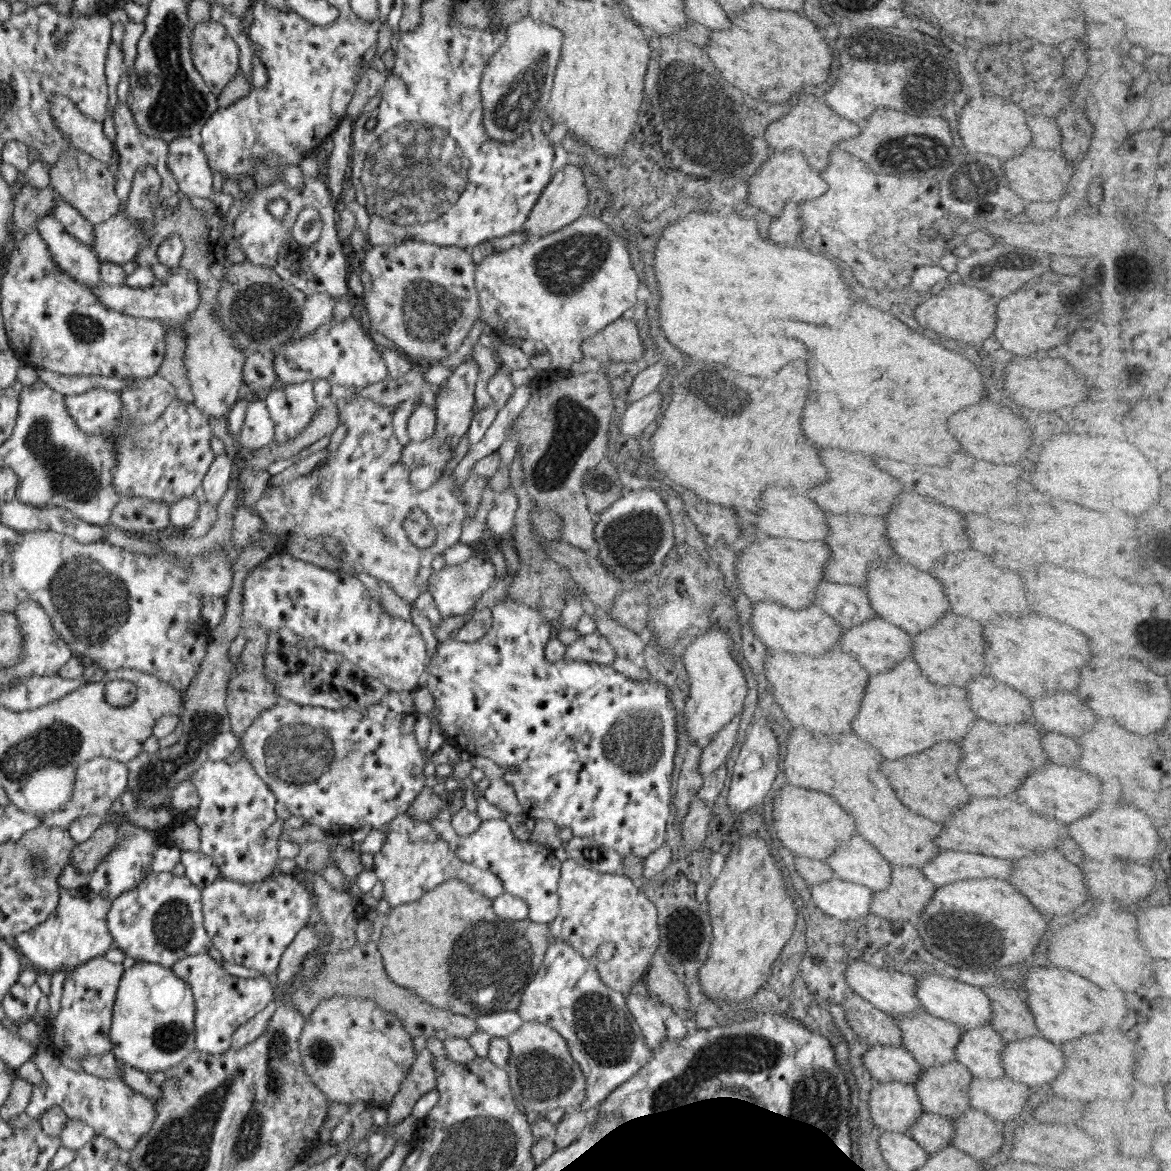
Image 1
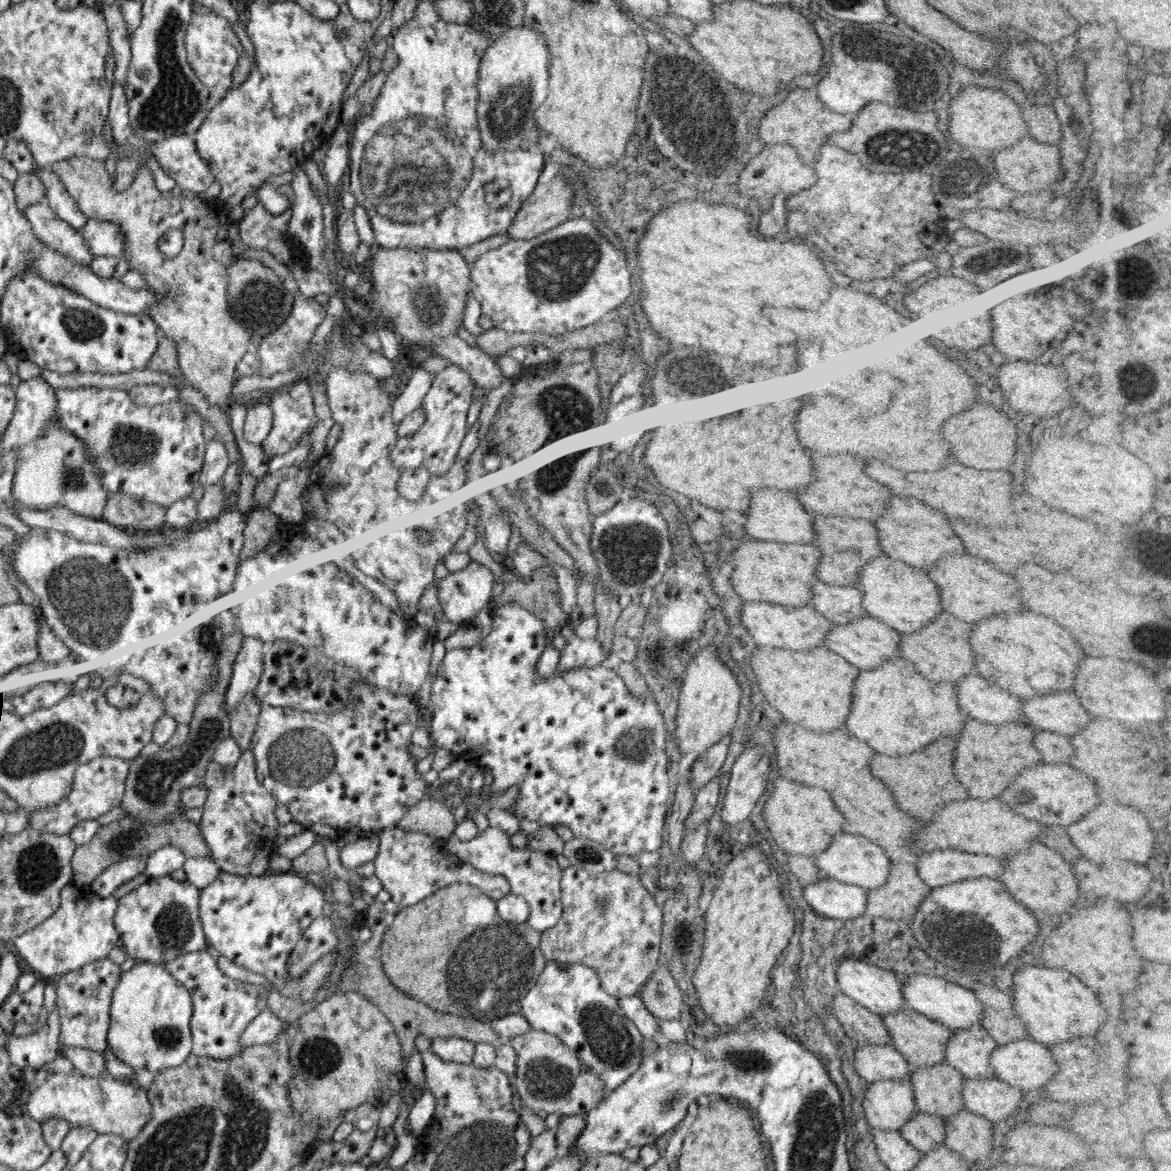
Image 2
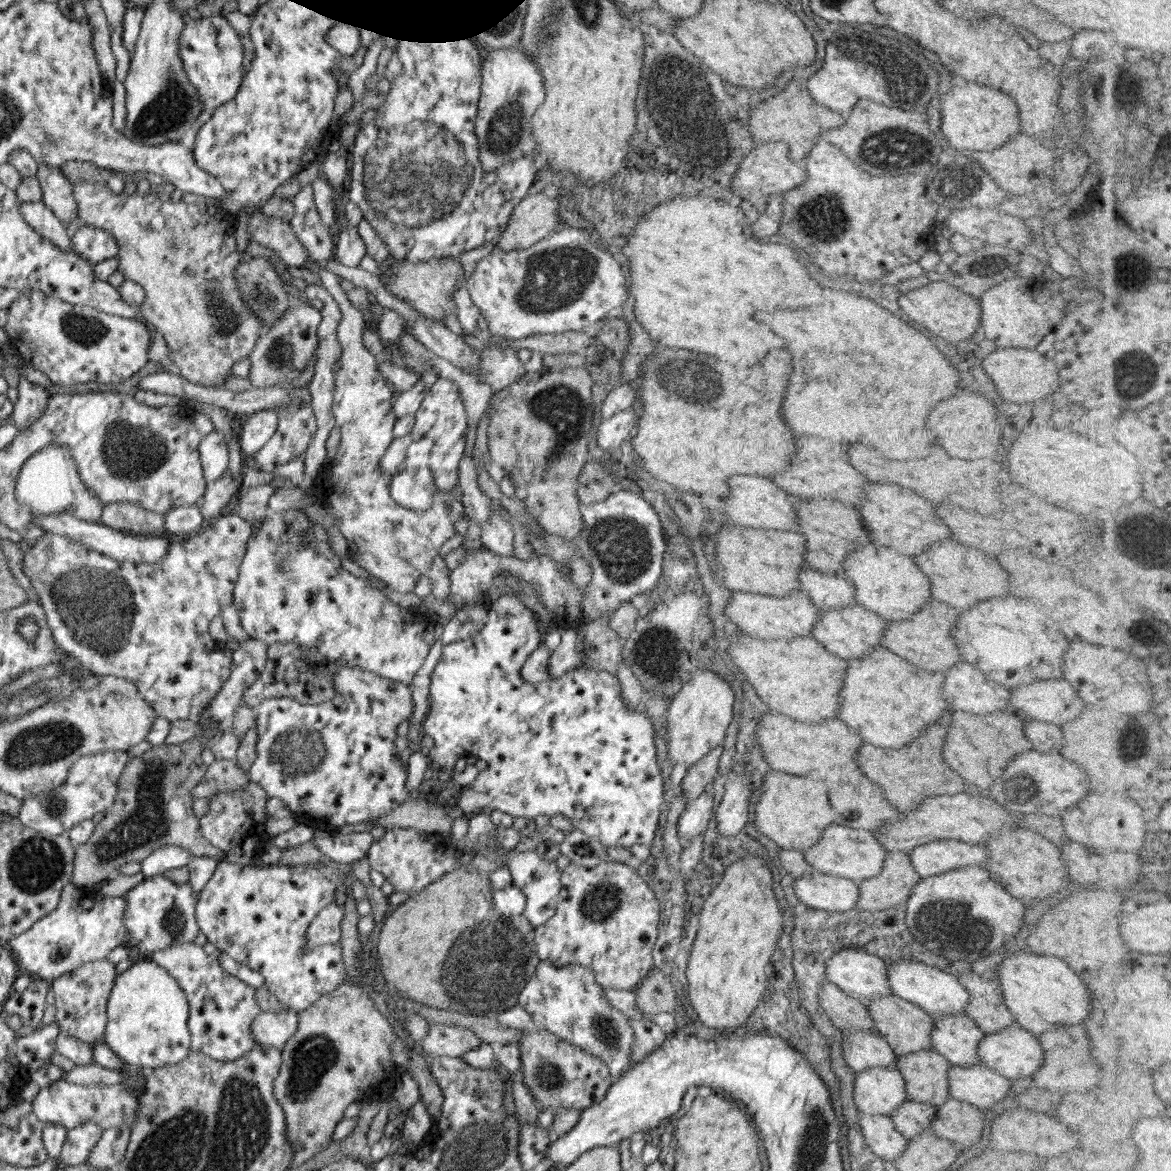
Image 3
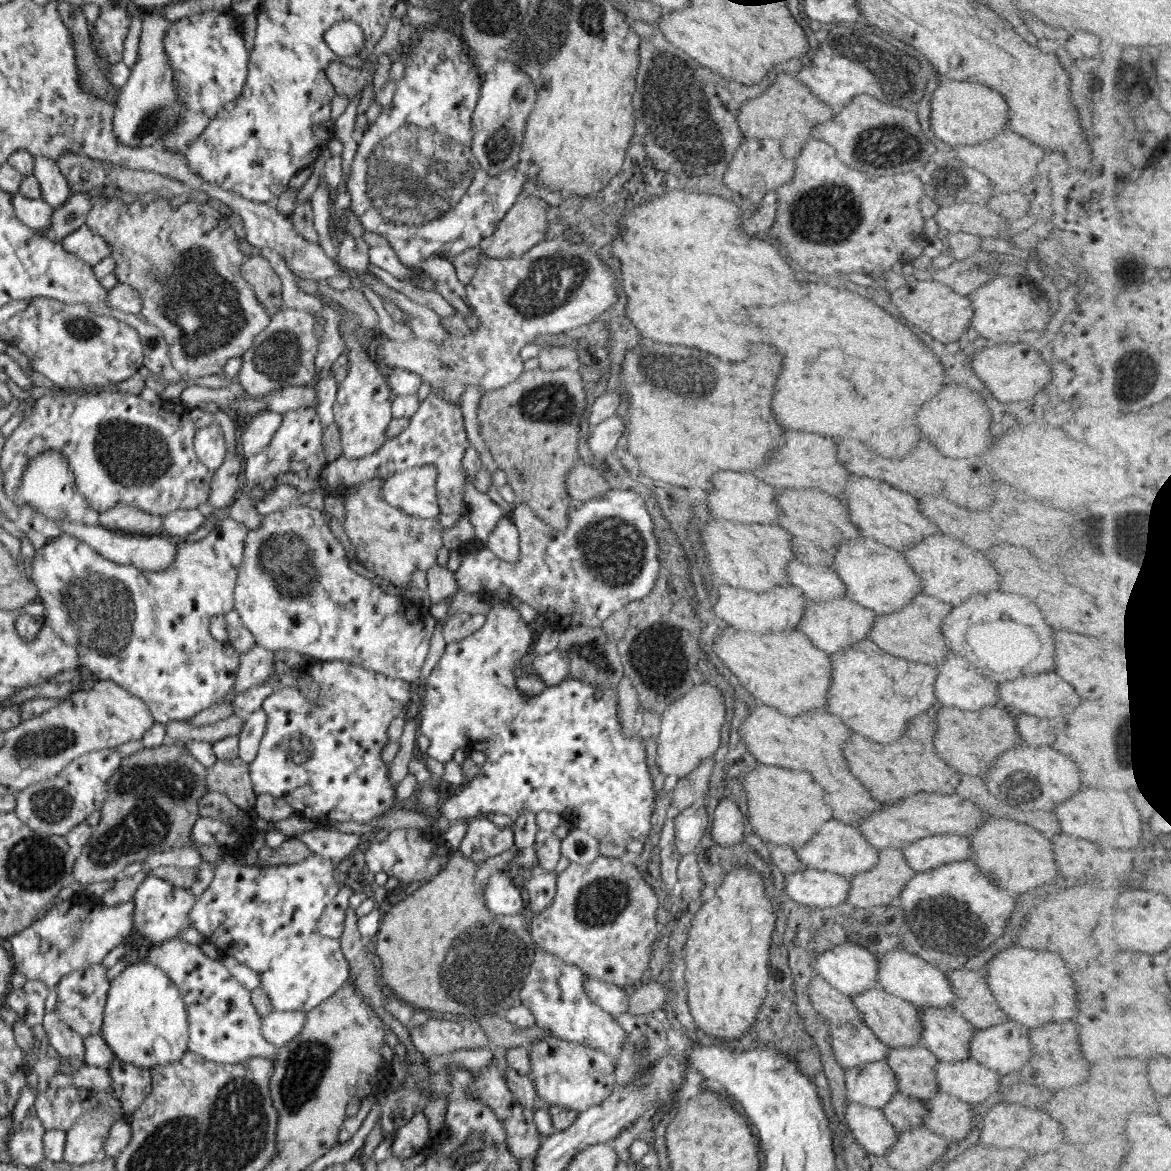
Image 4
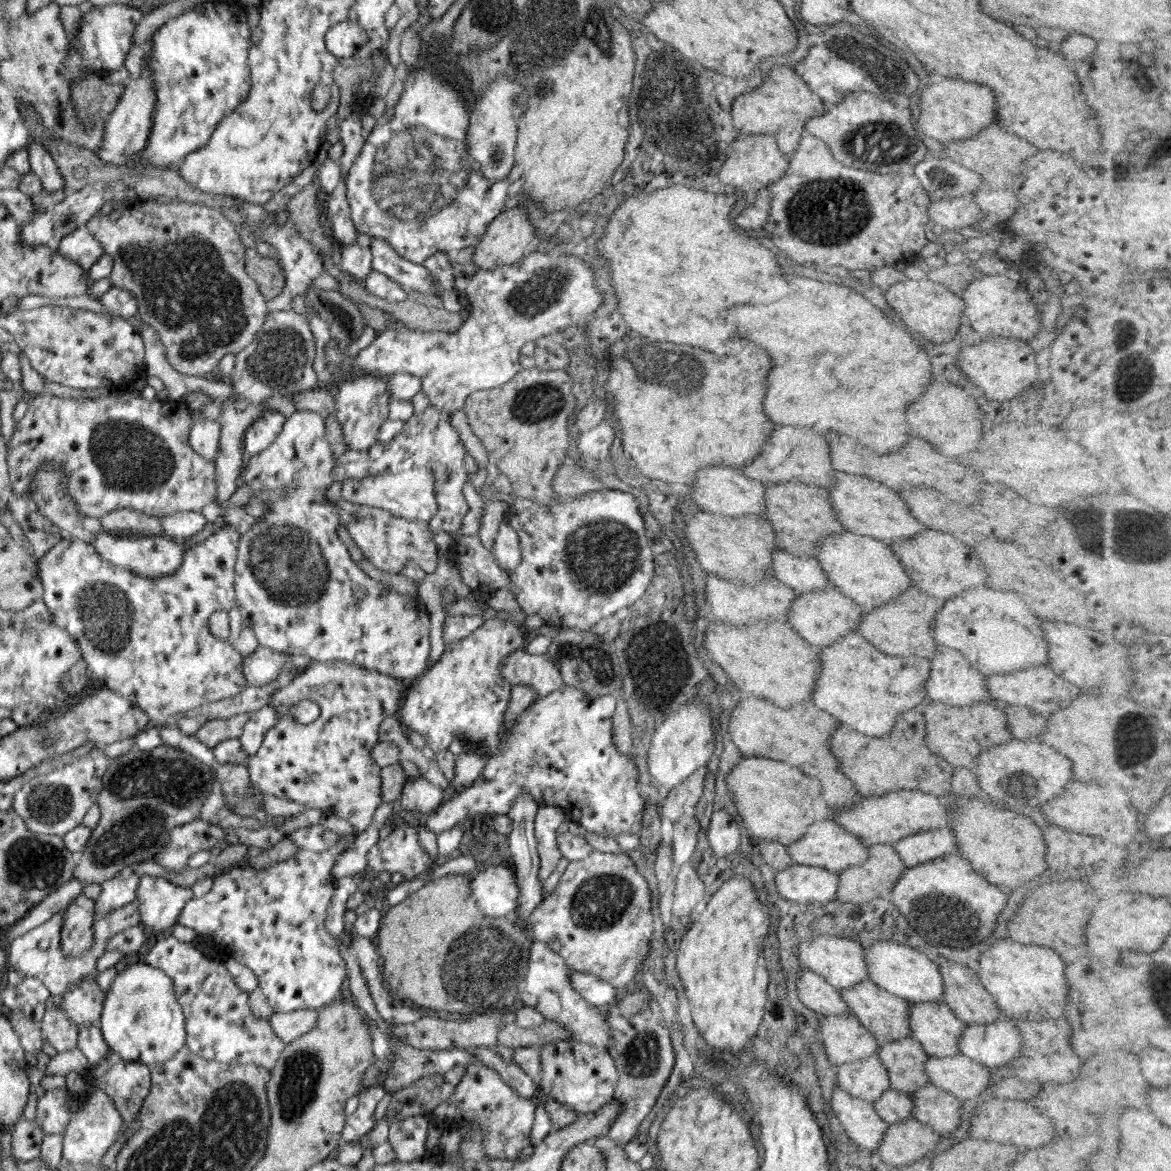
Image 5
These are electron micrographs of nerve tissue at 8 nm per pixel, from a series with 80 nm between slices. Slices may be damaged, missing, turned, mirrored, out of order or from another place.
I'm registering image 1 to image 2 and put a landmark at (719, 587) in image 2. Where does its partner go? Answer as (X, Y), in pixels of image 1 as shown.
(717, 582)

